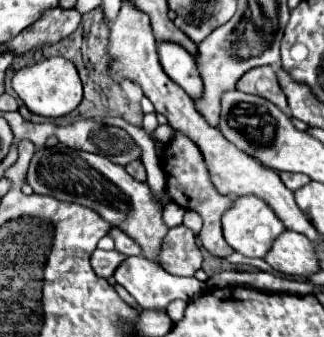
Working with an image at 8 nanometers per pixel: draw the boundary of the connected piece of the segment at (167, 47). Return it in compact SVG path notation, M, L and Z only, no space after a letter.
M159 43L159 61L165 73L185 89L185 93L197 101L203 97L203 81L197 71L195 59L175 43Z

